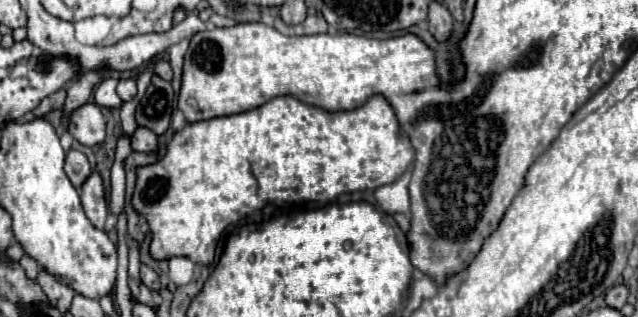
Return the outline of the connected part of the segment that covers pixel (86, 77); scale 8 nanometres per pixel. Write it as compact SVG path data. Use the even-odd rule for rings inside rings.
M108 70L88 72L88 74L82 74L80 80L70 82L70 84L66 86L68 96L66 96L66 102L64 102L64 108L62 108L62 128L64 128L64 130L68 128L68 122L70 122L72 112L88 102L88 98L90 98L94 86L96 86L106 74L108 74Z

